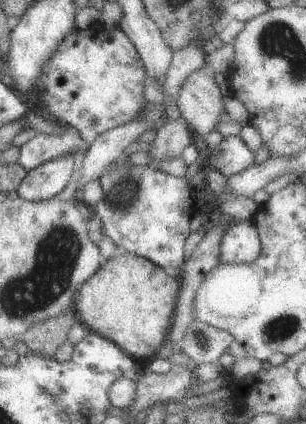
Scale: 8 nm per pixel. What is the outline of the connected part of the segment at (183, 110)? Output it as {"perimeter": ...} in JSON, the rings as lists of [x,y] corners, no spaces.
{"perimeter":[[[206,68],[196,70],[184,80],[184,85],[177,99],[177,105],[180,109],[181,118],[189,125],[192,133],[201,135],[205,139],[211,132],[217,131],[216,126],[218,124],[227,120],[223,98],[215,83],[214,76]]]}

